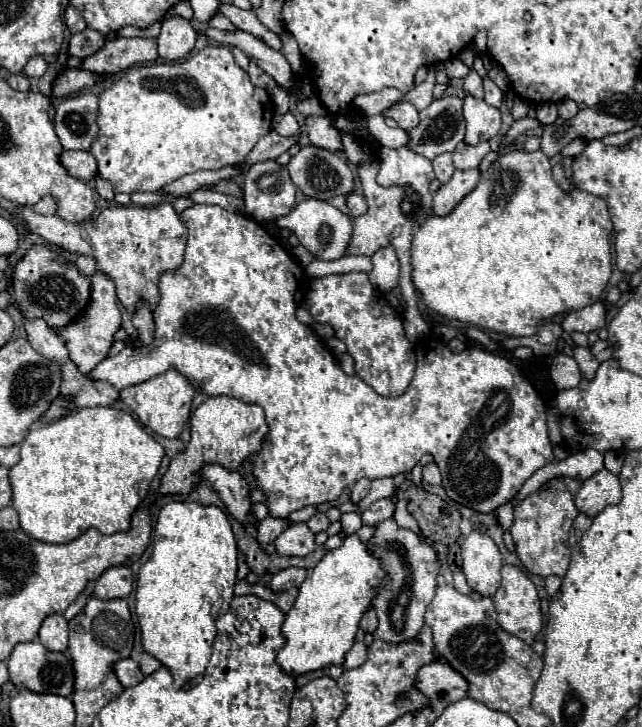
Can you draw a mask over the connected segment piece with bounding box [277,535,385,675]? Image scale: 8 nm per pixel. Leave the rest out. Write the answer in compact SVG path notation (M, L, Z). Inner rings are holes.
M357 535L345 537L339 549L327 551L325 557L315 565L313 573L299 587L299 597L293 609L285 617L283 635L287 643L277 655L277 663L283 667L283 671L293 673L293 675L303 675L313 669L323 669L327 665L343 665L345 653L355 643L359 621L365 609L369 609L371 601L377 597L377 587L373 581L383 581L383 579L385 579L385 569L381 565L381 559L373 557L373 553L369 553L367 543L363 543Z

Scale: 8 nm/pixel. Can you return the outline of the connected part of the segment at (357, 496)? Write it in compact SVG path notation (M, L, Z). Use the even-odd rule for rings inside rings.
M359 479L351 491L351 501L353 503L359 503L371 489L371 479Z

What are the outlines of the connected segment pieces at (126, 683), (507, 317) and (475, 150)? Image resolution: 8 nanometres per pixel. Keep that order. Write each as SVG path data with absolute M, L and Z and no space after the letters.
M121 659L113 665L113 669L115 669L123 687L133 687L145 679L145 675L141 673L139 665L133 659Z
M515 149L515 151L503 153L485 173L481 173L479 185L469 195L465 195L461 199L461 203L449 215L439 217L433 211L427 213L427 217L417 227L417 231L413 235L413 243L411 243L411 267L413 267L411 279L413 279L415 289L421 293L423 301L427 303L427 307L431 307L433 311L437 311L449 319L473 323L481 329L491 329L491 331L507 337L525 337L525 335L537 333L541 319L549 319L549 317L553 317L557 313L565 313L565 311L583 309L583 307L599 301L599 297L611 277L611 245L609 245L611 231L613 231L613 223L609 219L605 199L583 193L579 189L573 189L571 193L563 193L551 175L551 163L545 157L545 153L541 153L541 151L529 153L523 149Z
M483 141L483 143L477 143L477 145L467 145L467 143L461 143L457 145L457 149L453 151L453 163L457 169L473 169L473 167L479 167L481 159L489 153L489 141Z

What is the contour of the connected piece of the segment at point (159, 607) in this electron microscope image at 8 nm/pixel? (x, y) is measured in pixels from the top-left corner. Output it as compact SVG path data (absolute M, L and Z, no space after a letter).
M171 501L161 507L153 531L153 553L137 575L135 613L141 627L141 641L147 653L157 657L173 675L175 687L201 675L211 657L211 645L217 635L215 621L234 597L237 582L237 543L227 515L217 505L199 505L195 501Z

